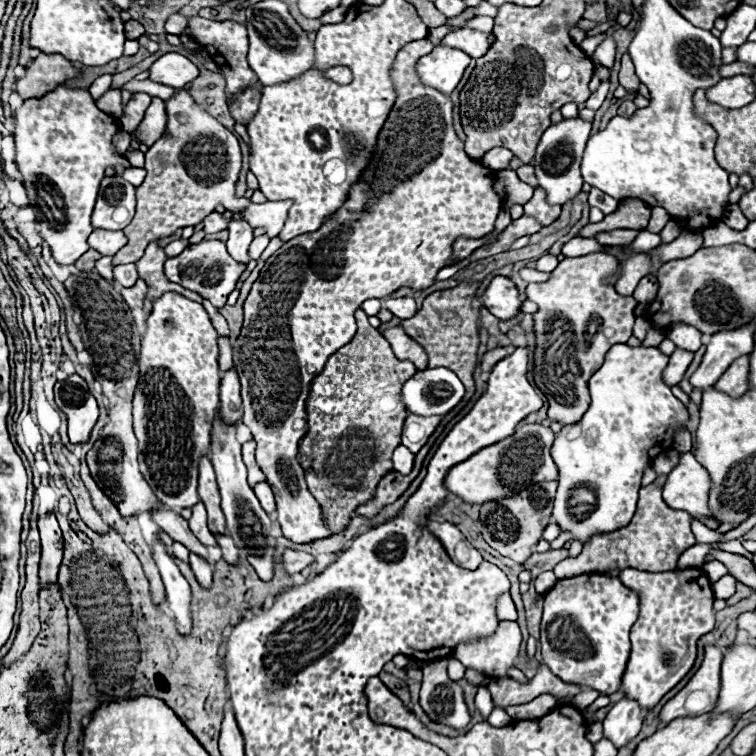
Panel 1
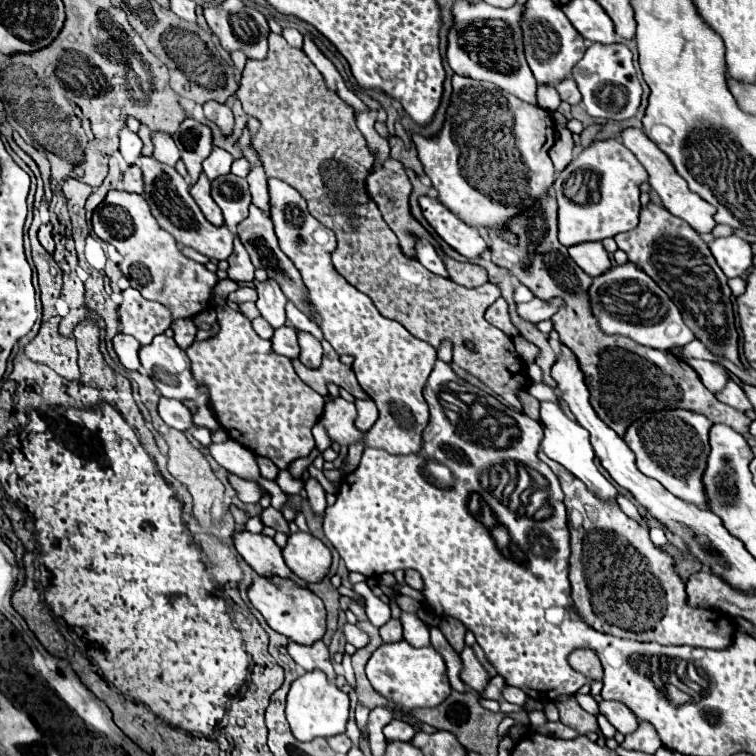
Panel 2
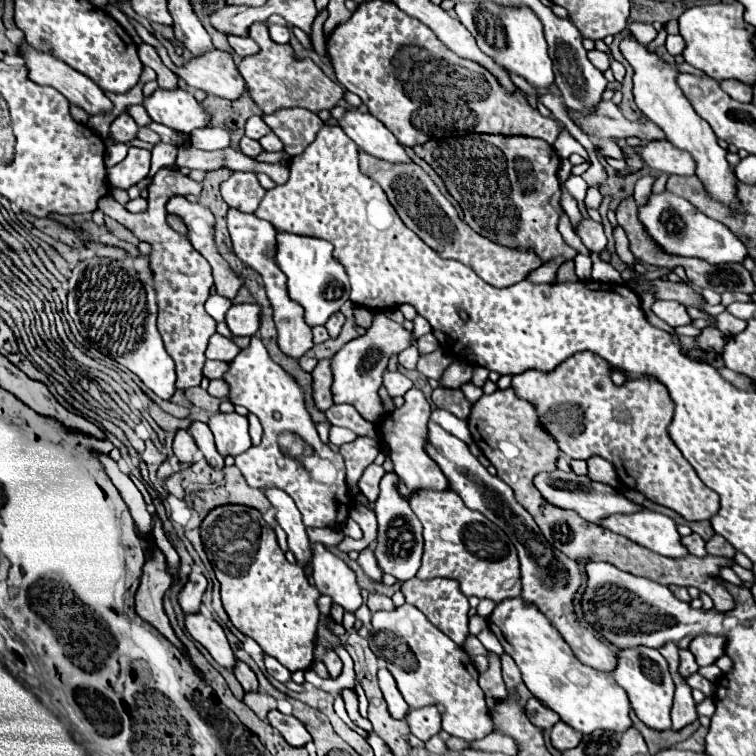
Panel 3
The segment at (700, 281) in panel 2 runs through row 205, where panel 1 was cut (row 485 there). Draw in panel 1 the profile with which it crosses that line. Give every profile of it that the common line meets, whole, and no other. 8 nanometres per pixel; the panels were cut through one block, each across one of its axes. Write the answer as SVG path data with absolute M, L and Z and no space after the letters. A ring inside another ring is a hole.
M648 484L640 488L638 508L630 520L630 524L612 530L600 532L590 536L584 542L584 550L574 558L564 558L554 566L556 578L566 576L580 576L582 572L608 572L608 570L648 570L648 572L664 572L674 570L678 566L678 558L684 550L694 546L694 534L690 530L692 516L688 512L672 510L662 500L662 486Z

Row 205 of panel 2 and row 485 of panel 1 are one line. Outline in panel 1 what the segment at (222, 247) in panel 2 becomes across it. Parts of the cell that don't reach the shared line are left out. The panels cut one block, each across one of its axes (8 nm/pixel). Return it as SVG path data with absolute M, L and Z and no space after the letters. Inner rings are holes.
M166 292L160 298L154 298L152 302L152 310L146 318L146 330L142 334L142 342L140 342L140 358L138 358L138 386L134 392L134 400L132 400L132 422L134 422L134 434L138 438L138 466L140 472L144 476L144 480L150 484L154 496L168 508L172 510L182 510L182 508L190 508L194 506L200 498L196 492L198 486L198 458L202 454L210 452L210 422L214 420L216 408L220 406L220 398L218 398L218 390L220 390L220 374L218 374L218 332L212 328L210 318L206 314L206 310L202 308L202 304L192 302L176 292Z

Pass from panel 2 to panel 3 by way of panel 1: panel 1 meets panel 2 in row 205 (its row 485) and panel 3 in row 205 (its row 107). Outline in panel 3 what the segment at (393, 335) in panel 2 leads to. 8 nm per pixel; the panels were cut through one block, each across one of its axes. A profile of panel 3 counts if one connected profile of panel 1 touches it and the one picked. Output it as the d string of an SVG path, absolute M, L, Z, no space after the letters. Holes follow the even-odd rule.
M360 152L360 170L374 178L386 192L390 204L396 208L398 216L410 230L414 230L430 248L434 248L442 258L458 260L466 266L470 266L484 282L504 288L512 286L528 276L534 268L538 268L542 262L532 252L506 248L500 244L494 244L492 240L476 234L464 220L458 216L456 208L442 196L442 192L436 188L432 178L416 164L386 164L384 160L378 160L374 156L366 156L366 152Z

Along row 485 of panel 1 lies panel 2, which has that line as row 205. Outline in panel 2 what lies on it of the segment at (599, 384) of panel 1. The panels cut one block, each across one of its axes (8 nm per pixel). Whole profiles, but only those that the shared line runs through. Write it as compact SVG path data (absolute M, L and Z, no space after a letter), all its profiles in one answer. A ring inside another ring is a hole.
M594 140L588 148L584 148L556 178L554 190L558 200L558 238L564 246L590 242L590 240L604 240L608 236L616 236L620 232L632 230L638 224L640 212L640 184L646 182L646 170L634 154L618 140ZM576 170L590 170L598 174L600 182L600 198L590 204L576 204L564 196L564 182Z

